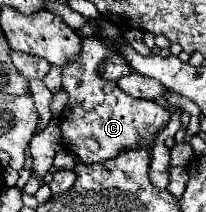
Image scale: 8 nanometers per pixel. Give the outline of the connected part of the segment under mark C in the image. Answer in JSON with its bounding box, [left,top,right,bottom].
[60,36,170,164]

